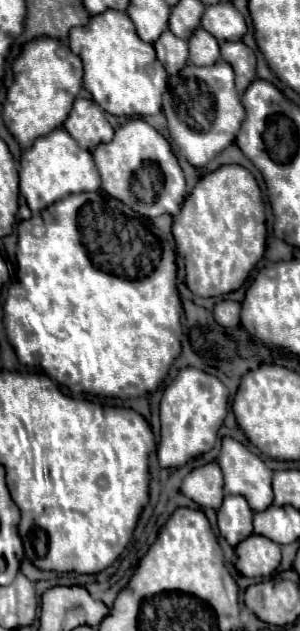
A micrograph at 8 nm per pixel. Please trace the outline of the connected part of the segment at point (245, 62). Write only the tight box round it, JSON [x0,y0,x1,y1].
[221,41,257,93]

